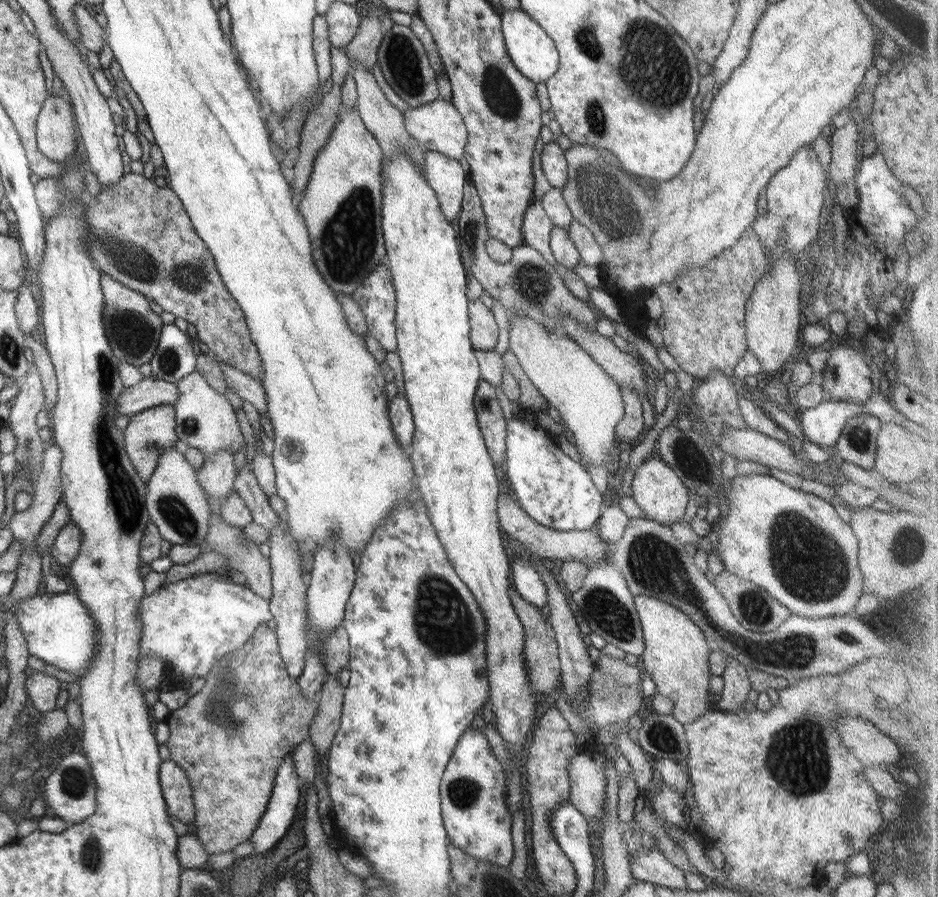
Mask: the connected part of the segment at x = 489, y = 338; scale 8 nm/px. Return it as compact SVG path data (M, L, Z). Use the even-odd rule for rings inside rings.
M478 298L469 301L468 312L472 346L478 350L494 351L500 332L491 309Z

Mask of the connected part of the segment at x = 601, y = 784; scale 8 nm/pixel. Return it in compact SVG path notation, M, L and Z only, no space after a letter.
M581 750L569 760L567 776L570 785L569 801L588 820L599 820L606 798L604 764L596 762L592 756Z

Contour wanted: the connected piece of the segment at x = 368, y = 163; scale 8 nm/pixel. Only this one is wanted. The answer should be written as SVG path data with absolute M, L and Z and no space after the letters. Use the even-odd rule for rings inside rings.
M356 106L348 110L341 108L338 124L314 160L313 171L306 186L306 195L297 201L311 238L314 264L328 286L336 293L354 294L374 269L385 262L387 250L382 226L382 161L384 161L382 149L375 136L366 130Z

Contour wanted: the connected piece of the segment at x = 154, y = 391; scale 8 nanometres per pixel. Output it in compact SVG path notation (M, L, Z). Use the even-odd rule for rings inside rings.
M151 376L143 378L130 388L124 388L124 392L118 398L117 414L120 417L128 417L152 408L152 406L174 405L176 400L178 400L176 384Z

